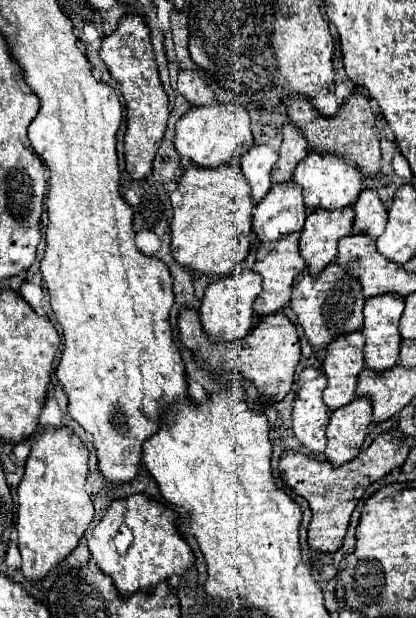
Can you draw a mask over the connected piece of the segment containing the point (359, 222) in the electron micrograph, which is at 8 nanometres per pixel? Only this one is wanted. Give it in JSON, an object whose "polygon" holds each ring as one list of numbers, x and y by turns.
{"polygon":[[363,189,353,207,355,207,353,233,365,233,377,239,385,231,385,223,387,223,387,211,377,191]]}

